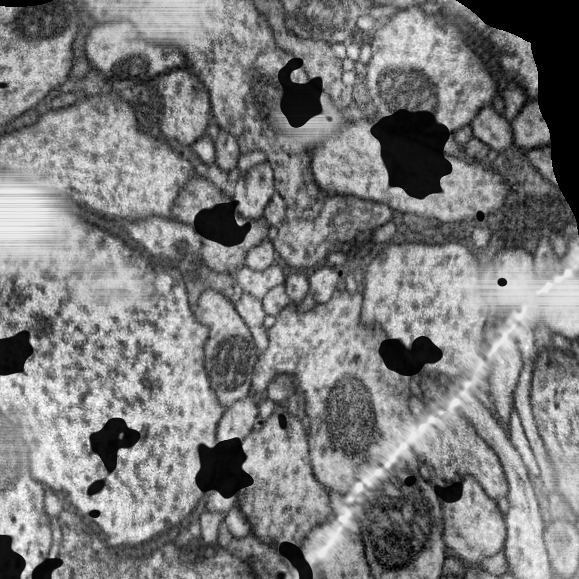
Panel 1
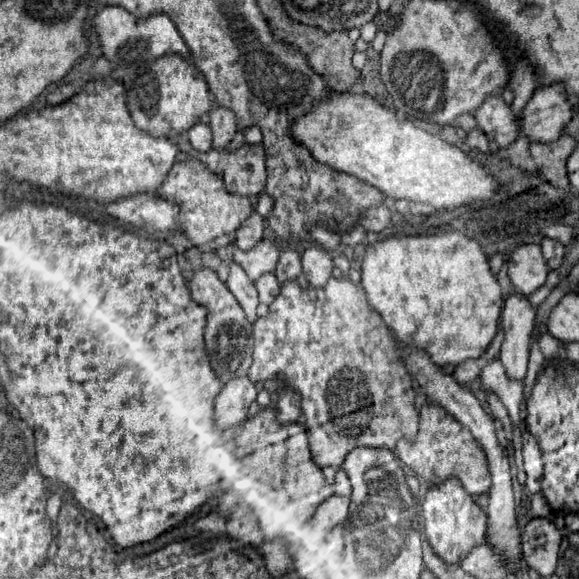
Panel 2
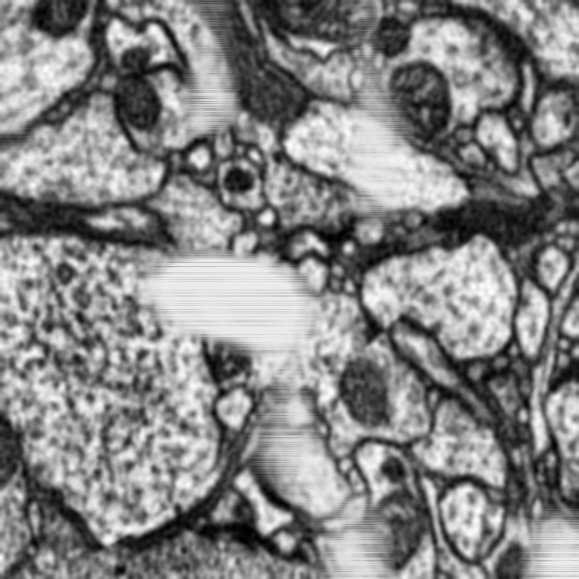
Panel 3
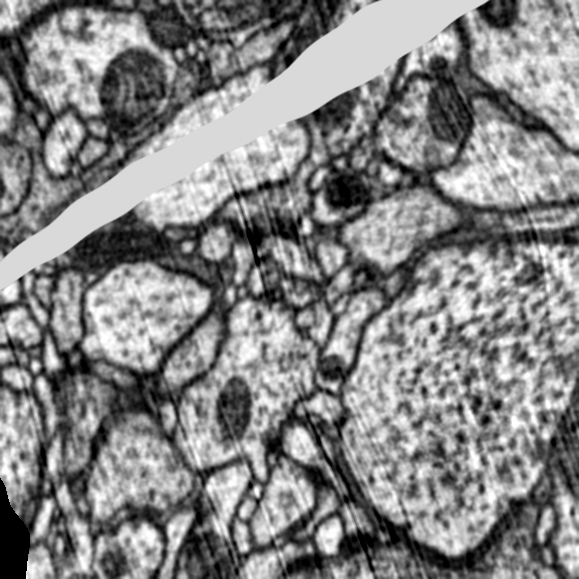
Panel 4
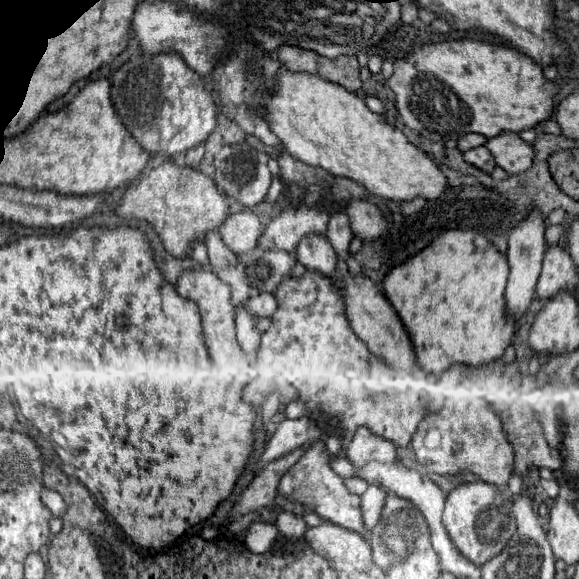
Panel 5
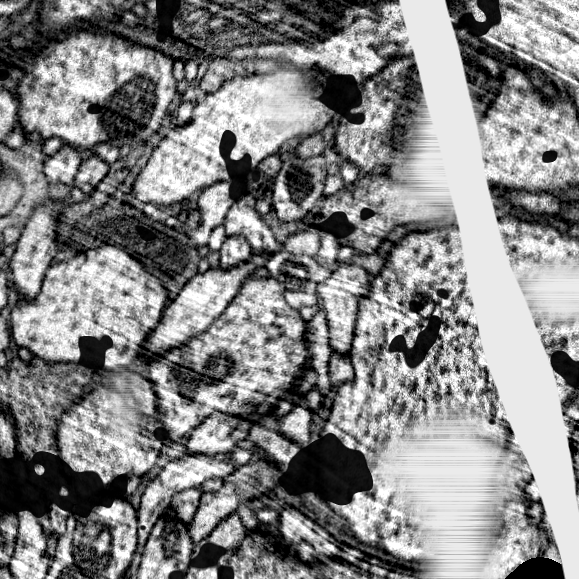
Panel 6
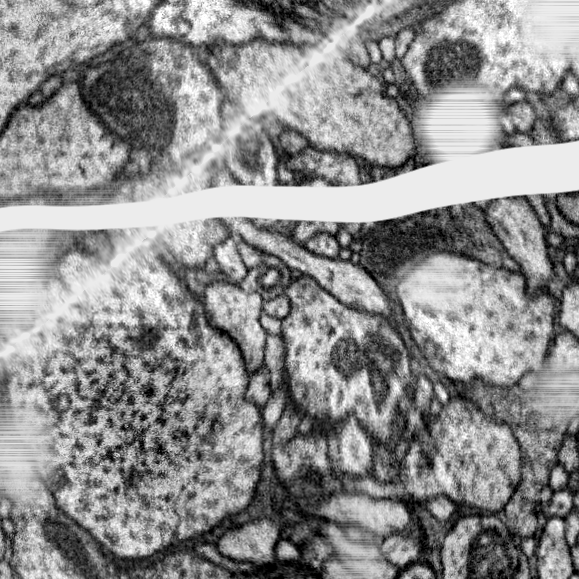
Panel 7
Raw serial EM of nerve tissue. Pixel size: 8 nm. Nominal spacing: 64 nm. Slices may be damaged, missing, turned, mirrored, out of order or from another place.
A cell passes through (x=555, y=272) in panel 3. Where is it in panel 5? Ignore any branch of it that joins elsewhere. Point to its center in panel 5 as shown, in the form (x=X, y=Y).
(x=559, y=273)

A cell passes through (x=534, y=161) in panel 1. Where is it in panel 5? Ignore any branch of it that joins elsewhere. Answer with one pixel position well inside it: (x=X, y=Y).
(x=571, y=167)

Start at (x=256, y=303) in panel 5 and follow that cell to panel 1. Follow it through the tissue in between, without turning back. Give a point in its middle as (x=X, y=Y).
(x=275, y=301)

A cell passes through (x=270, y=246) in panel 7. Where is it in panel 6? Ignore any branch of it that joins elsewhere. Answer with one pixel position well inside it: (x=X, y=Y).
(x=206, y=293)

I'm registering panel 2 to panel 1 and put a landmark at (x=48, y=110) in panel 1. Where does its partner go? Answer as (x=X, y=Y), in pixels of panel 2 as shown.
(x=46, y=99)

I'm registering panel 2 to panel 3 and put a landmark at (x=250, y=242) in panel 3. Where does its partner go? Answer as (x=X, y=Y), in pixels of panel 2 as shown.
(x=252, y=228)

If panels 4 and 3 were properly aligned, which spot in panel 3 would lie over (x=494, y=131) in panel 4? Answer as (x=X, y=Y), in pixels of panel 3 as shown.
(x=91, y=125)

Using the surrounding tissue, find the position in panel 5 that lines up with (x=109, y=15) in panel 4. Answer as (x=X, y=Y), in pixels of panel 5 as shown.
(x=452, y=44)

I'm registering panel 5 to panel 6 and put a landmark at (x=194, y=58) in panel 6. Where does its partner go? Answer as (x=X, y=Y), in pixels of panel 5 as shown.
(x=374, y=58)

